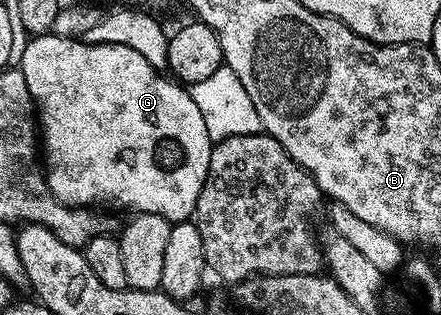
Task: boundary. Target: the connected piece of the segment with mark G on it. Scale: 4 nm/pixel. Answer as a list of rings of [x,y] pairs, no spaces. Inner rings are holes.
[[[50,33],[34,35],[26,42],[19,69],[27,81],[27,89],[33,98],[36,118],[39,120],[39,135],[43,140],[43,170],[45,180],[49,182],[51,193],[61,203],[69,207],[87,207],[90,209],[113,209],[122,207],[128,213],[142,215],[158,215],[168,223],[184,223],[194,218],[199,193],[203,189],[203,181],[207,177],[207,169],[213,152],[213,140],[207,133],[207,125],[203,121],[203,113],[199,113],[199,105],[189,95],[188,90],[180,82],[172,78],[164,79],[162,72],[153,67],[143,53],[131,49],[127,45],[91,45],[80,38],[68,39],[65,35]]]

